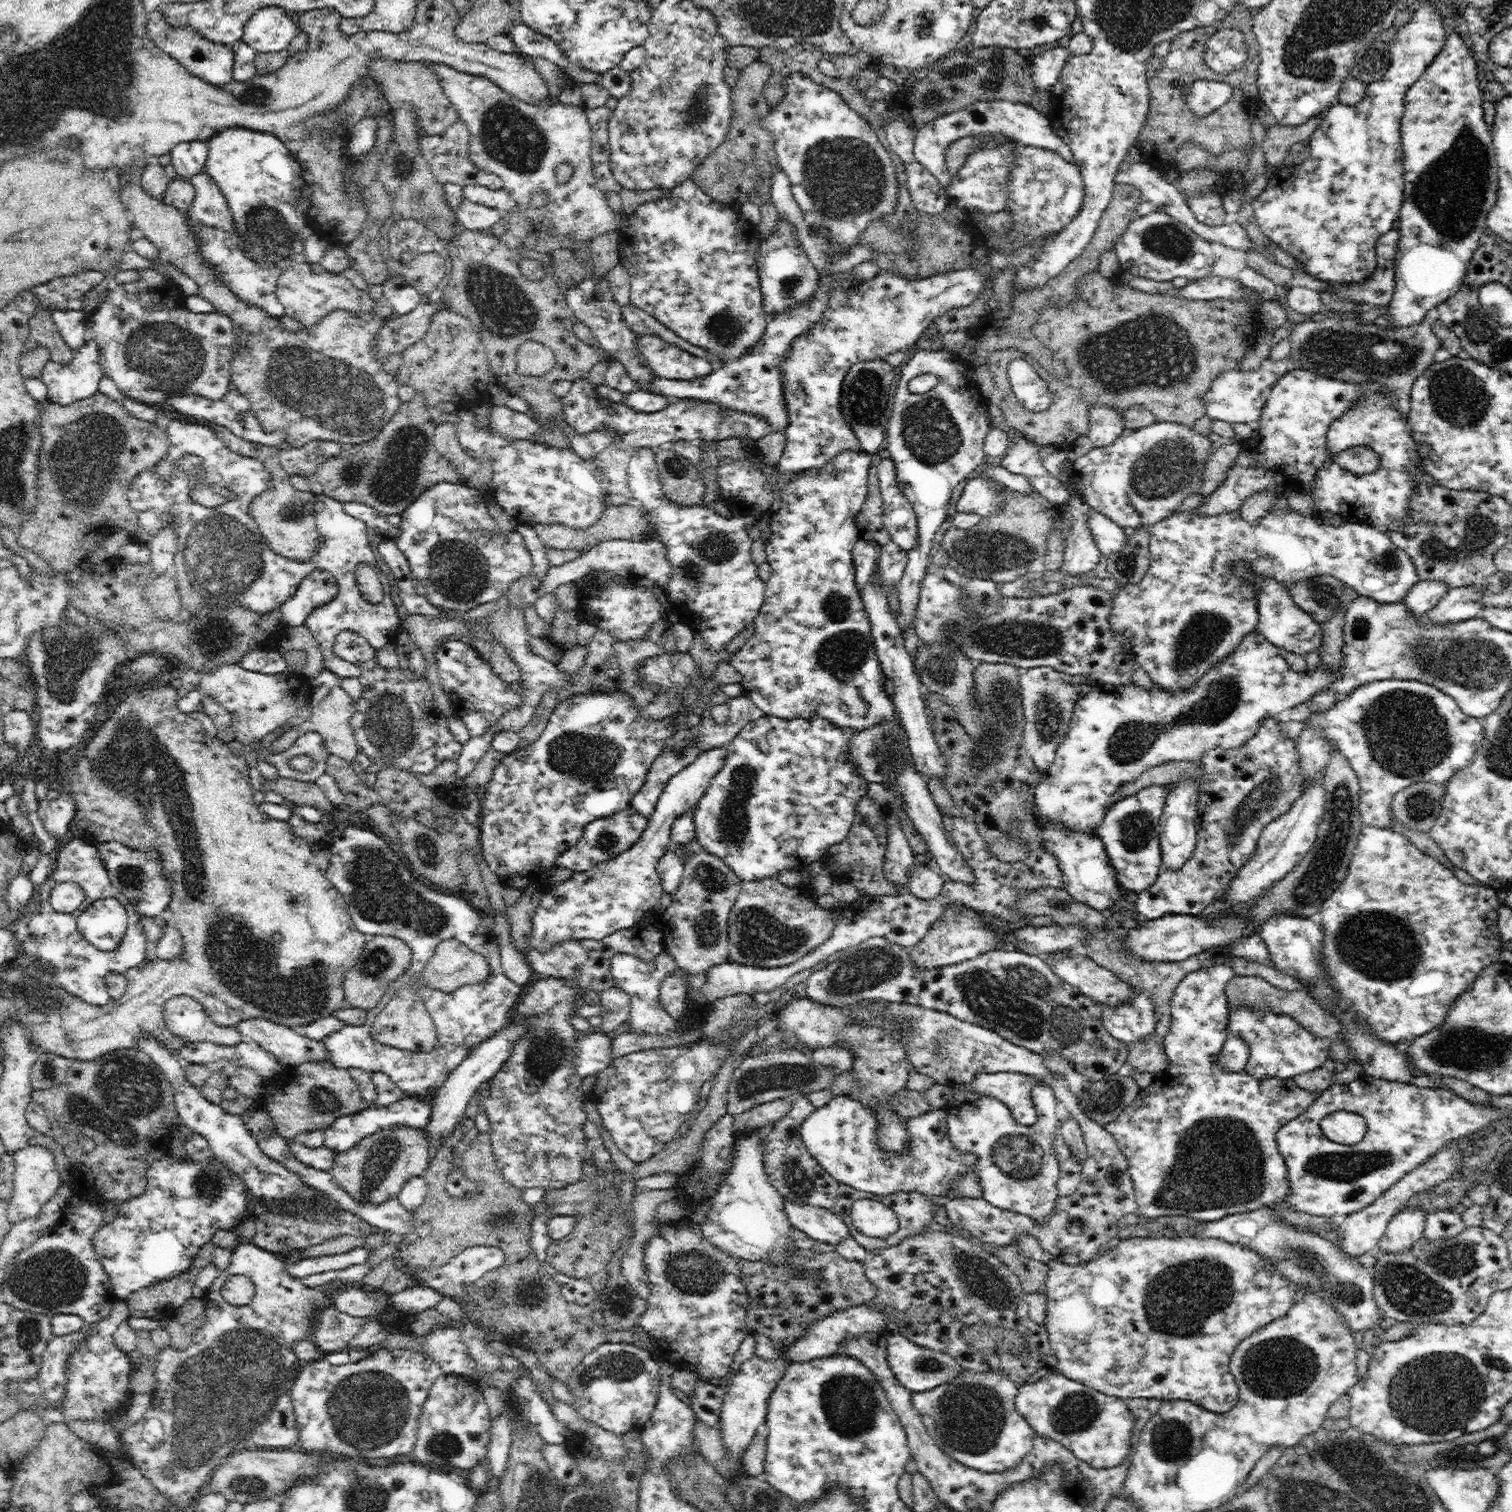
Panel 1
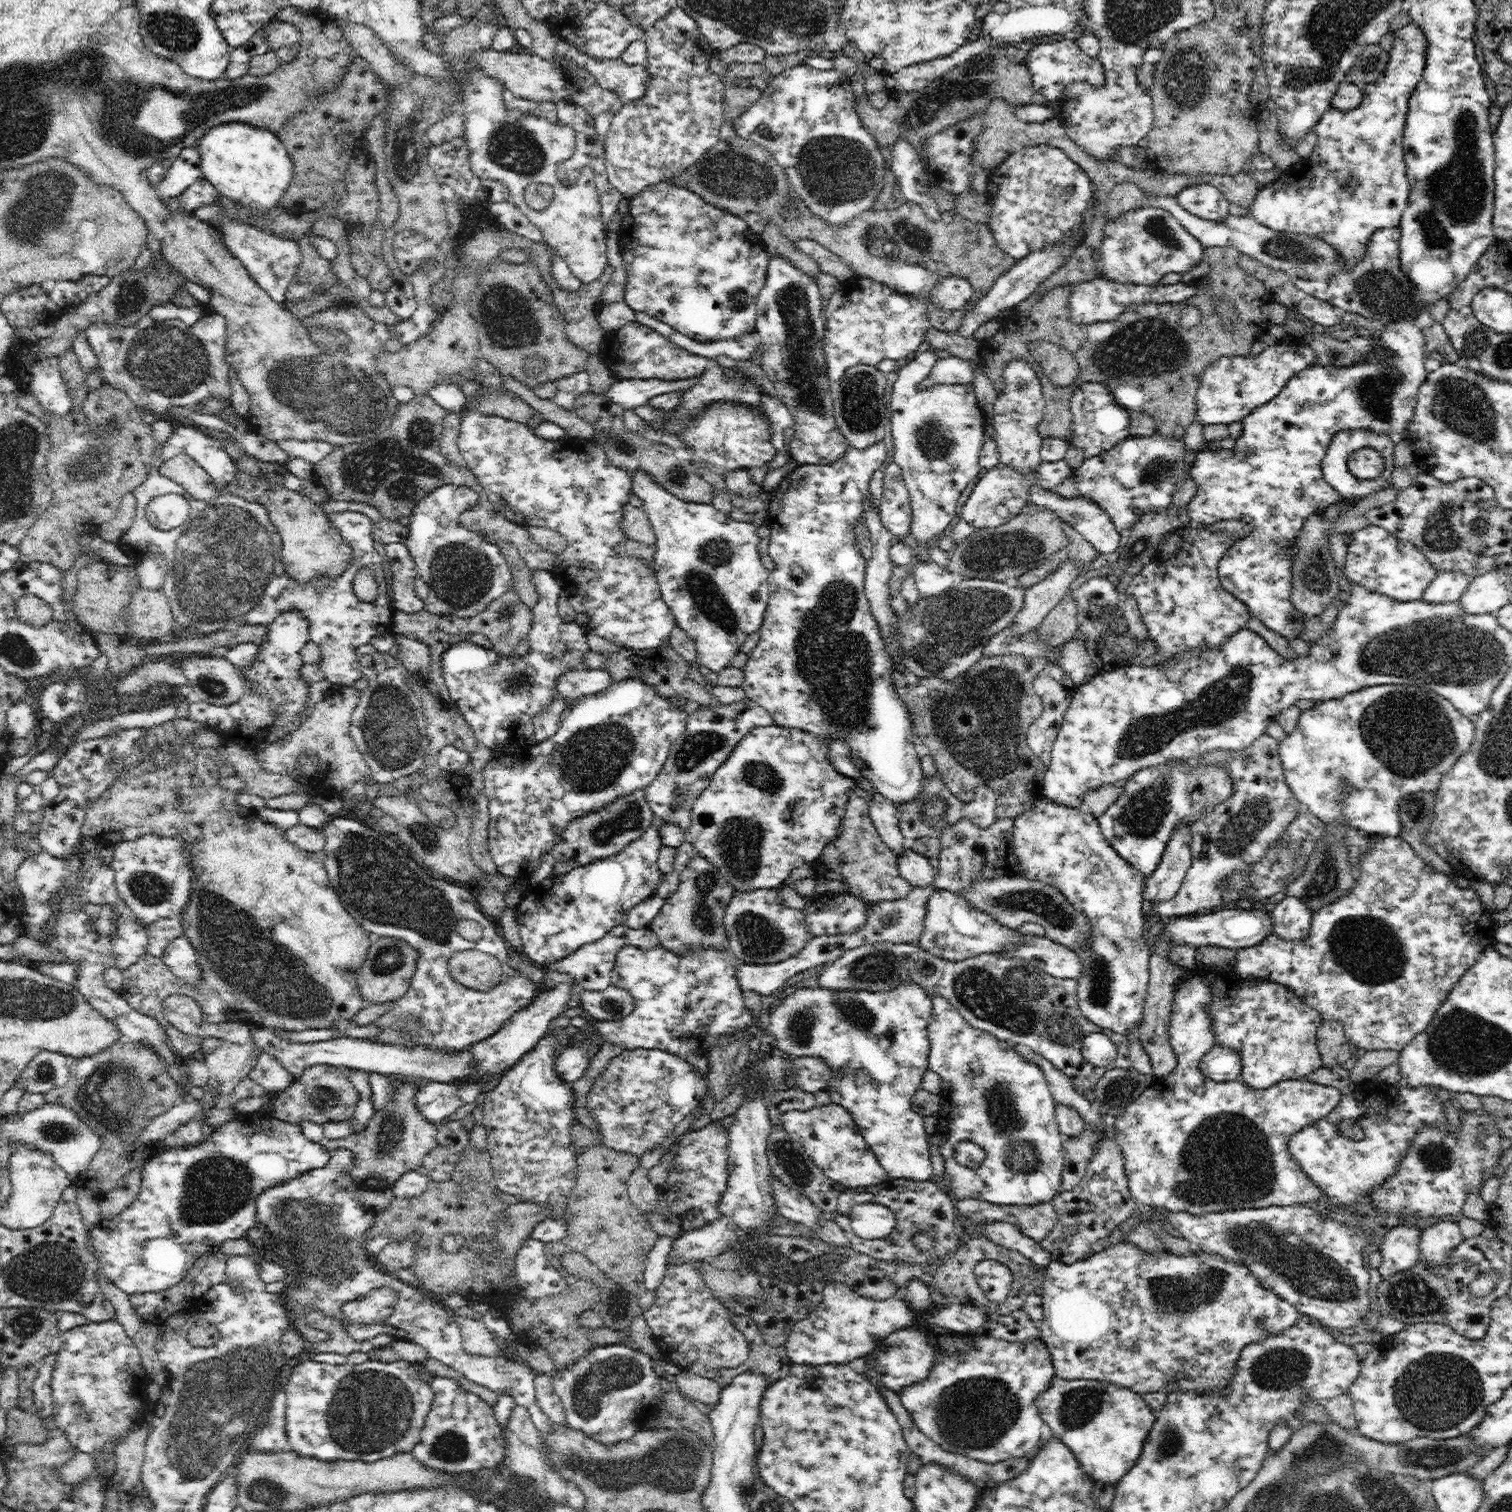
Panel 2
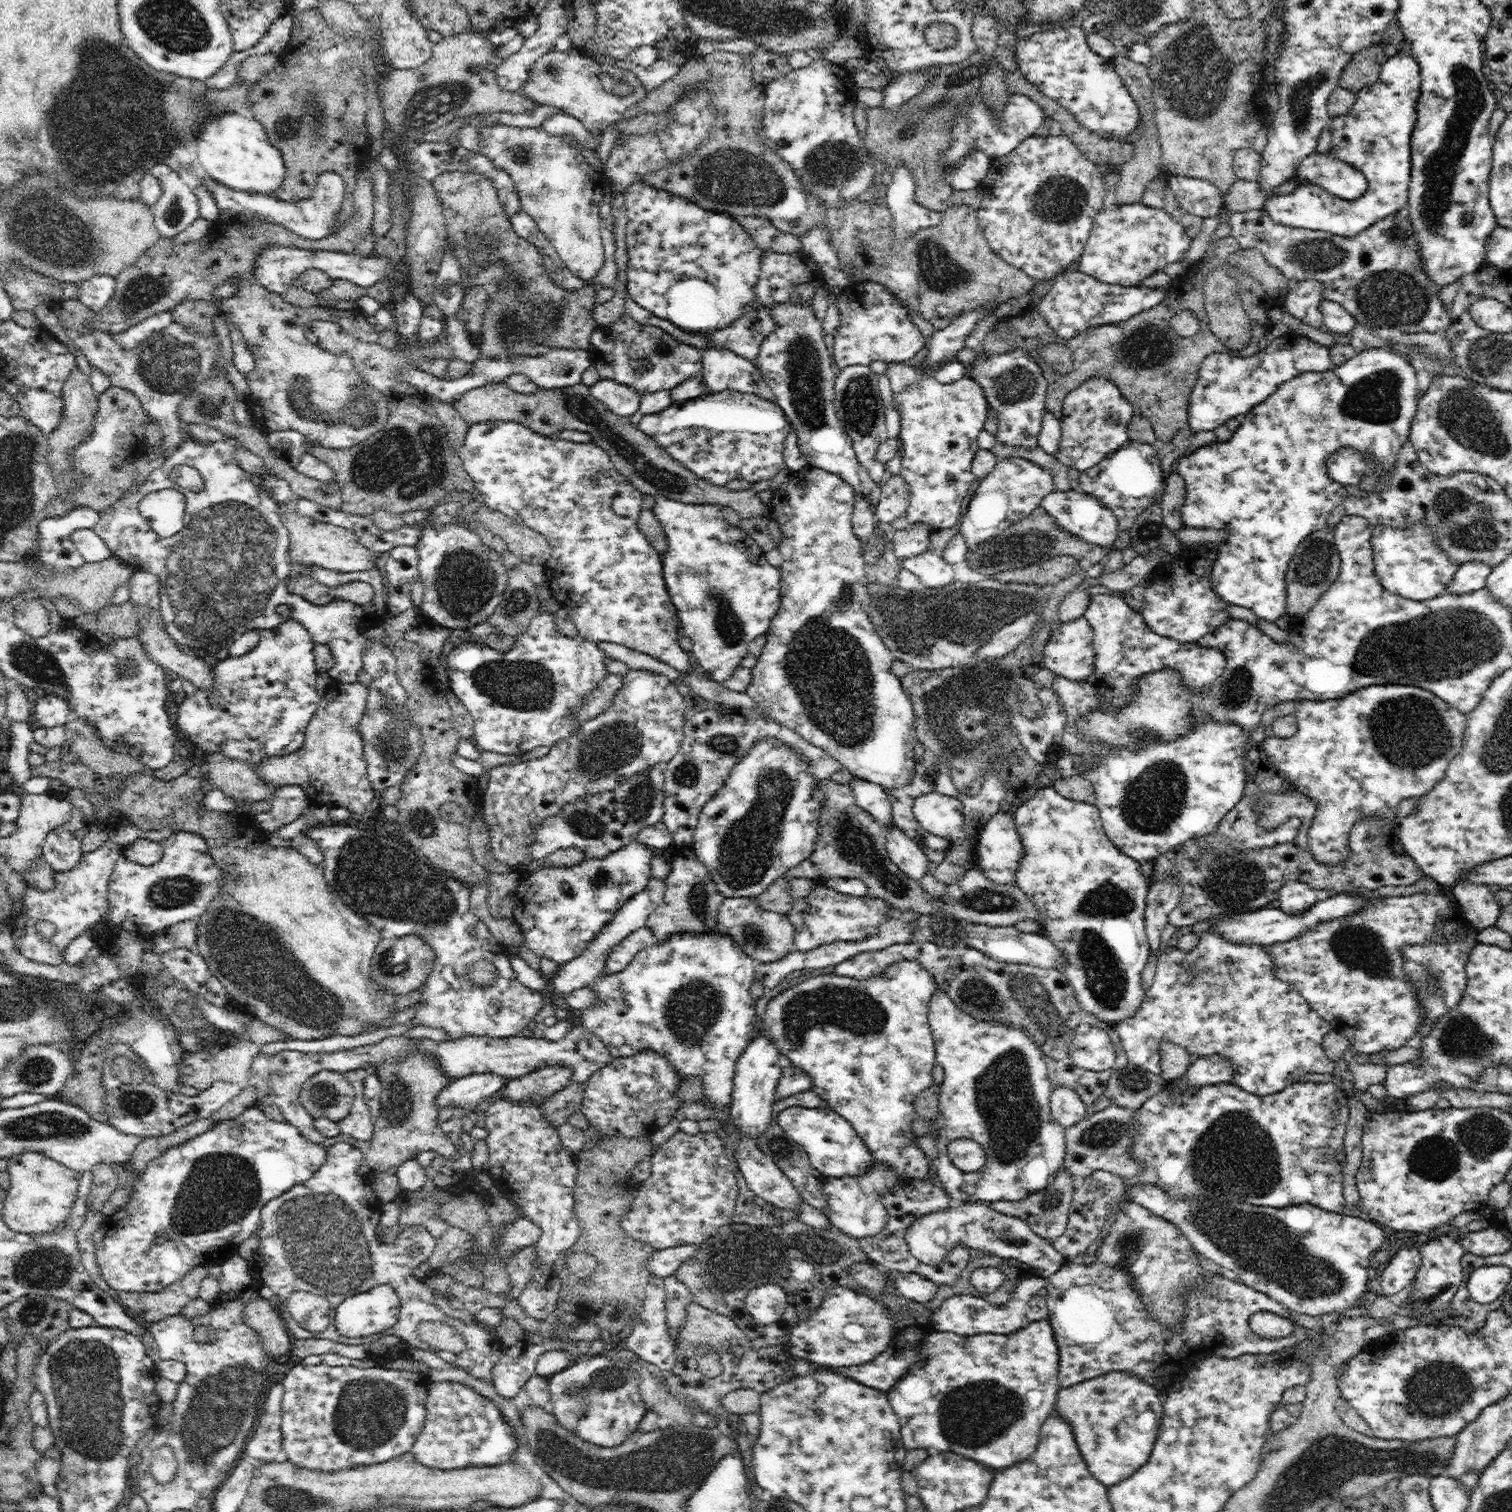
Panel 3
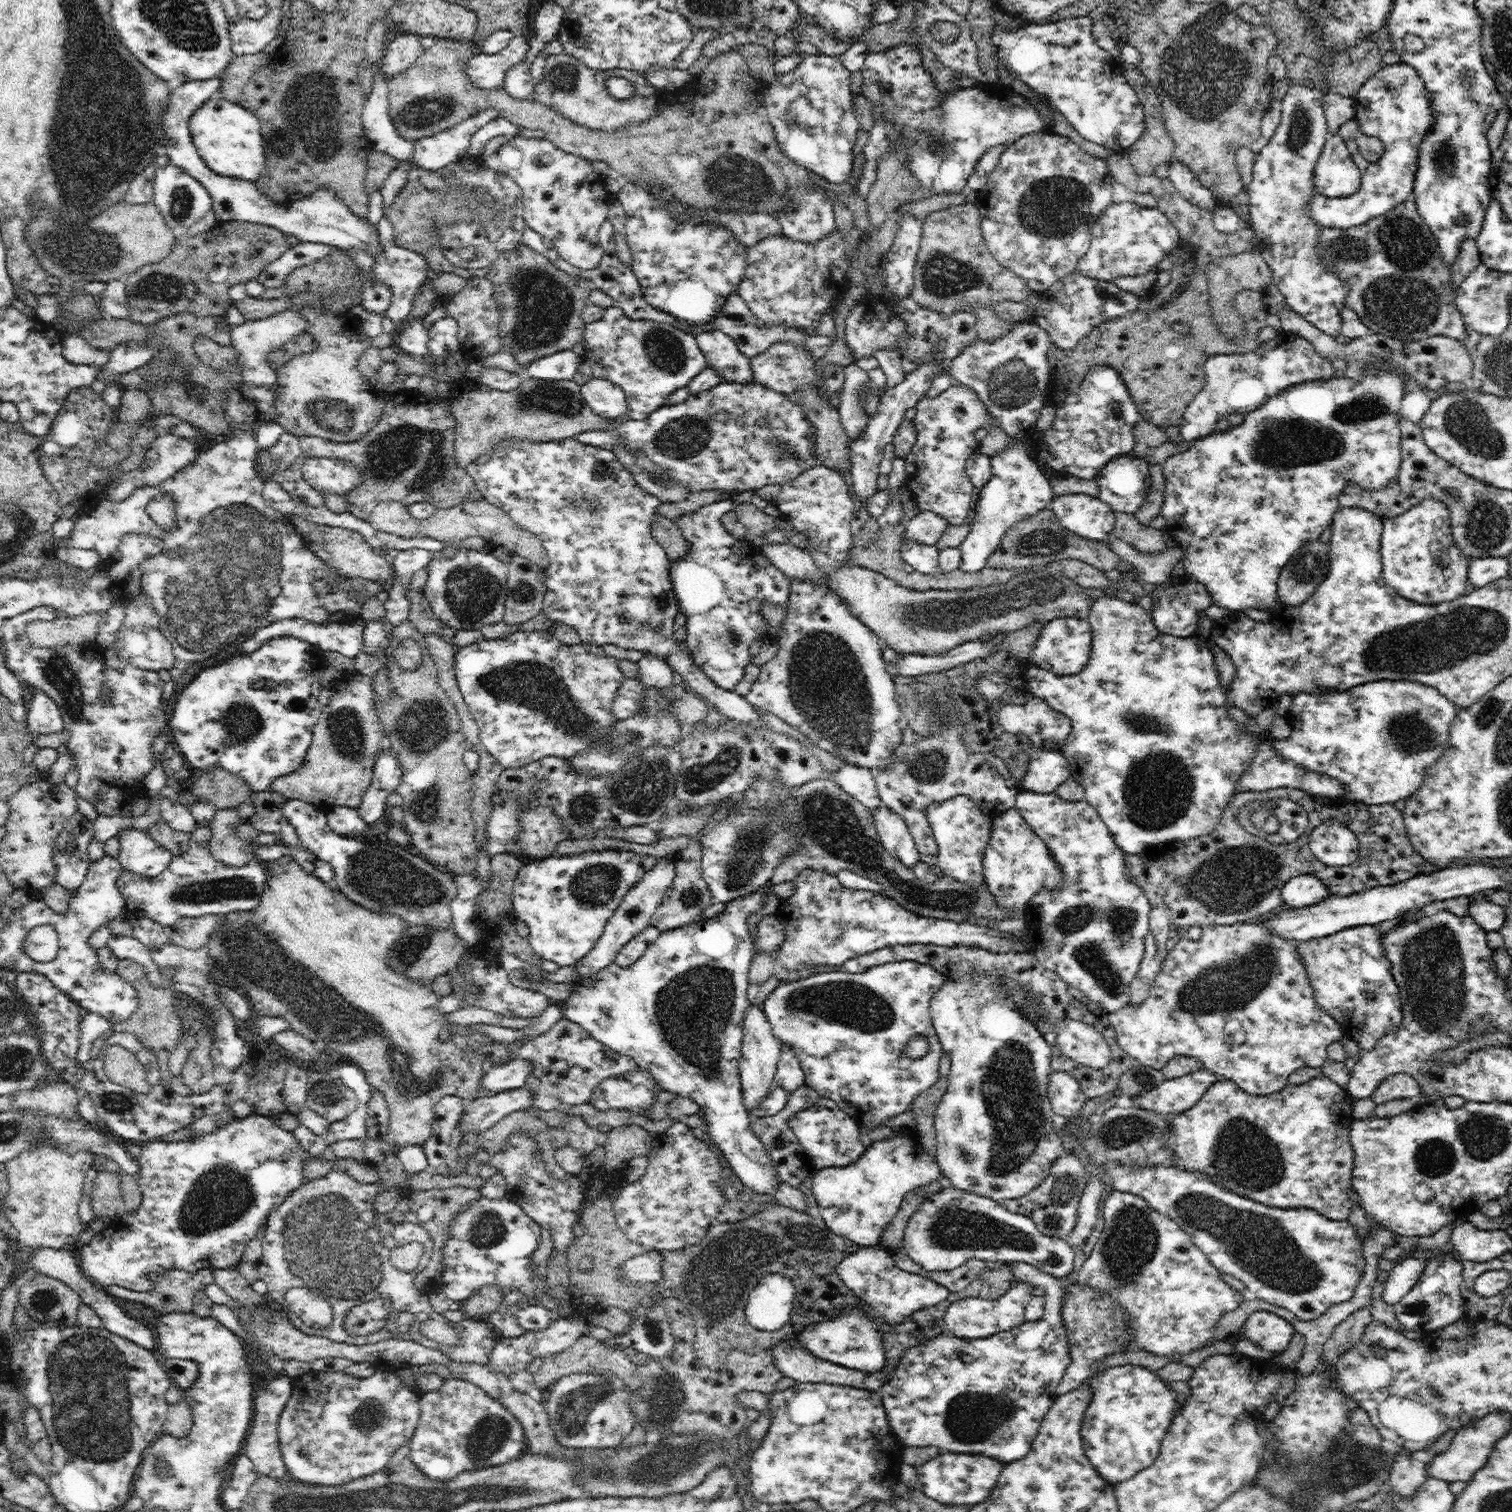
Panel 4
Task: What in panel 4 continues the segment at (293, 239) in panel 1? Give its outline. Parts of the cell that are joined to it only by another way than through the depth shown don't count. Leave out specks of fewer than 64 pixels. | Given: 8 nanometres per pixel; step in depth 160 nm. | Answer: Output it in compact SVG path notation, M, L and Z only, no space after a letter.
M225 99L208 100L190 120L190 133L198 155L213 172L255 183L266 172L266 153L263 148L258 118L238 103Z

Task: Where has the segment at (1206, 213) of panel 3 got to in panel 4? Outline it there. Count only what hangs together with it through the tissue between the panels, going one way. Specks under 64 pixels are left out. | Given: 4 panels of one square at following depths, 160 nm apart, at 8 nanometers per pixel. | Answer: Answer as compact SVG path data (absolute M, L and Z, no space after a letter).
M1172 160L1169 166L1170 172L1168 178L1172 181L1172 184L1180 195L1201 209L1213 210L1219 201L1210 189L1202 186L1198 177L1194 175L1194 171L1190 170L1180 160Z

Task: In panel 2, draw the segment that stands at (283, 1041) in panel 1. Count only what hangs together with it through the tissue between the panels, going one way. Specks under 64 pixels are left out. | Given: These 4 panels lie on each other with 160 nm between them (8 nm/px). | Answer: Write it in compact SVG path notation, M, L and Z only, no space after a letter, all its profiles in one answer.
M253 1026L250 1030L250 1036L252 1037L252 1045L254 1048L262 1049L268 1052L272 1057L276 1058L290 1074L294 1080L301 1078L306 1069L317 1065L331 1065L338 1067L347 1067L348 1069L363 1070L368 1073L381 1073L386 1076L394 1076L401 1074L402 1076L408 1076L408 1078L422 1078L427 1083L453 1083L456 1080L464 1079L475 1074L475 1061L471 1052L466 1050L460 1050L460 1054L457 1052L444 1052L438 1050L431 1050L428 1046L416 1046L416 1048L407 1048L406 1046L391 1046L388 1043L376 1043L370 1039L352 1038L352 1037L337 1037L327 1041L319 1041L312 1043L294 1043L286 1041L286 1039L272 1033L270 1028L260 1026Z

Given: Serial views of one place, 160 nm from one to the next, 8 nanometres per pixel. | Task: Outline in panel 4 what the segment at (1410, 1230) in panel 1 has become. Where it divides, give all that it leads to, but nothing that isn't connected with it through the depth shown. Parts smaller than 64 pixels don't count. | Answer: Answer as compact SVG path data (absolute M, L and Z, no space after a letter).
M1415 1257L1400 1258L1391 1267L1391 1271L1387 1274L1387 1279L1384 1280L1385 1287L1382 1294L1384 1302L1392 1305L1400 1302L1410 1292L1410 1288L1418 1282L1425 1266L1426 1261L1423 1262Z

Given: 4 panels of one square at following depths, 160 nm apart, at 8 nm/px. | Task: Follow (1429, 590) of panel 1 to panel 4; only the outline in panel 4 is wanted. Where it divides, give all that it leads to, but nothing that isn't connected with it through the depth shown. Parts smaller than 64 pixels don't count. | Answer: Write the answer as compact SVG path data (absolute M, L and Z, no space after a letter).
M1508 557L1472 558L1468 570L1468 580L1474 588L1483 588L1500 578L1509 576L1510 559Z

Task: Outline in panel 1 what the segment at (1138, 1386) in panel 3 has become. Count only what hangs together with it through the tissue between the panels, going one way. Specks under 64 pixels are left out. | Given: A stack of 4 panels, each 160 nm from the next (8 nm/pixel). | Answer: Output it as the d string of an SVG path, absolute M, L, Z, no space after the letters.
M1062 1373L1047 1374L1038 1382L1022 1385L1014 1400L1016 1411L1030 1423L1036 1435L1066 1447L1092 1468L1112 1468L1135 1452L1130 1445L1134 1415L1123 1398L1106 1395L1090 1386L1066 1378Z

